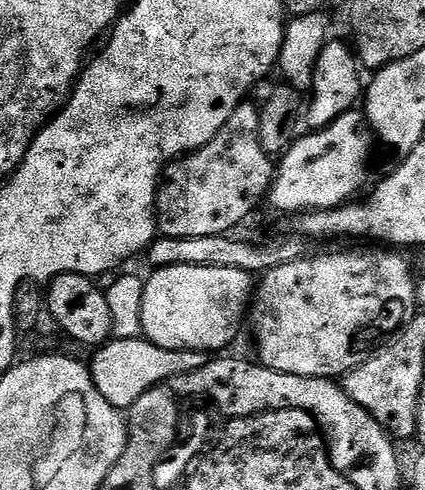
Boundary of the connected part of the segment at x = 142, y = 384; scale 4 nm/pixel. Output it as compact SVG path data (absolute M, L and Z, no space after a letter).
M143 337L115 338L103 344L93 352L89 370L92 380L102 397L114 405L116 410L126 411L134 401L142 397L153 386L174 380L186 373L200 369L208 363L209 356L205 352L194 350L166 350L156 346Z

